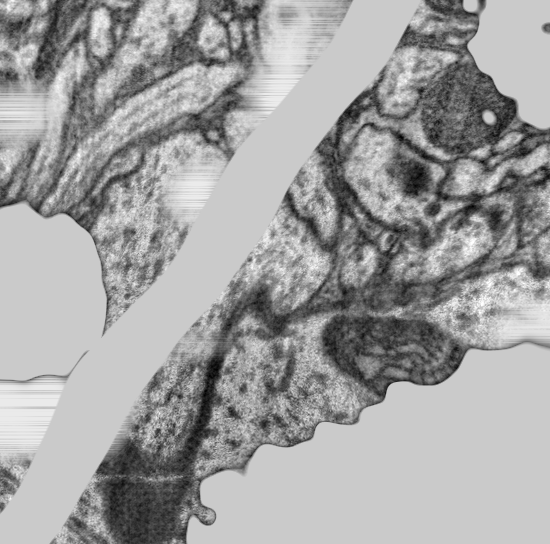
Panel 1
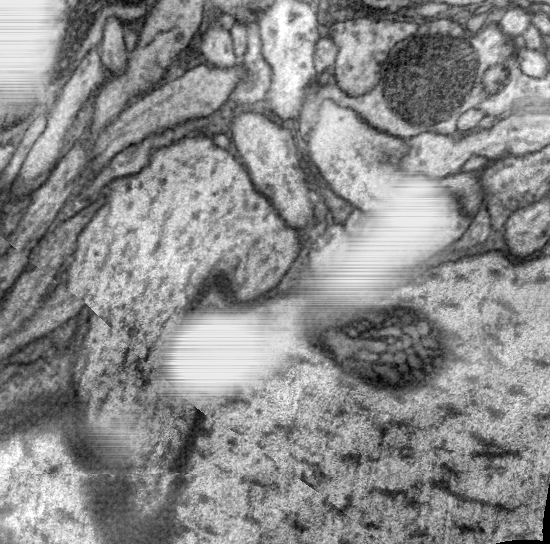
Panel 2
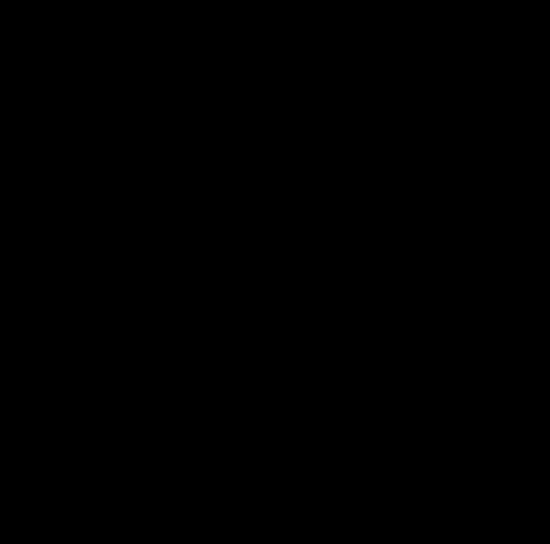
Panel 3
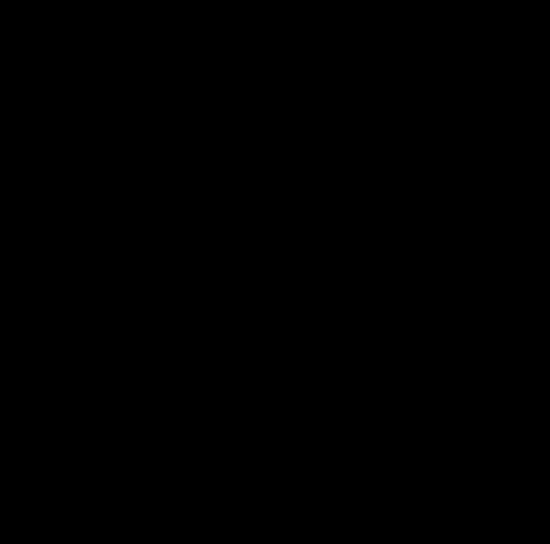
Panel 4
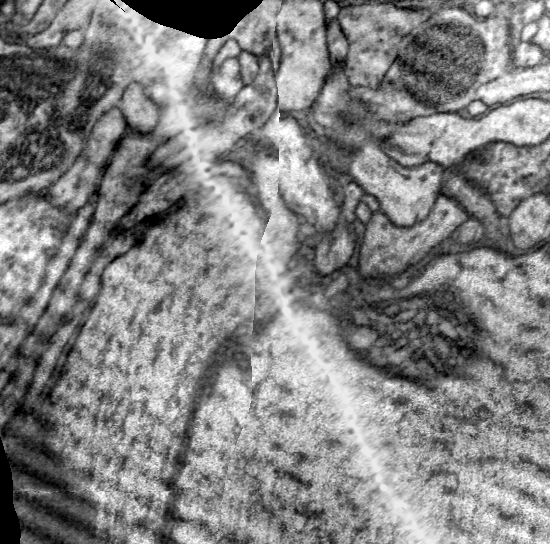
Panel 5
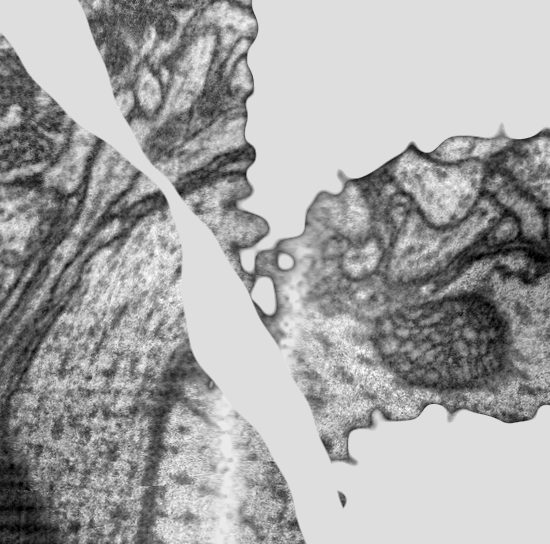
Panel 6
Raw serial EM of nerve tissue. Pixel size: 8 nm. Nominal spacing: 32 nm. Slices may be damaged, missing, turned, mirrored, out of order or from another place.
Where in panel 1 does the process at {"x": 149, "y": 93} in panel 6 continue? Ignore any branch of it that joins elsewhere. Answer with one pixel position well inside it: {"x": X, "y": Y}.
{"x": 100, "y": 37}

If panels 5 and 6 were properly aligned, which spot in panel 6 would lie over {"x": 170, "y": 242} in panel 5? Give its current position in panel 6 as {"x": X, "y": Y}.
{"x": 155, "y": 231}

